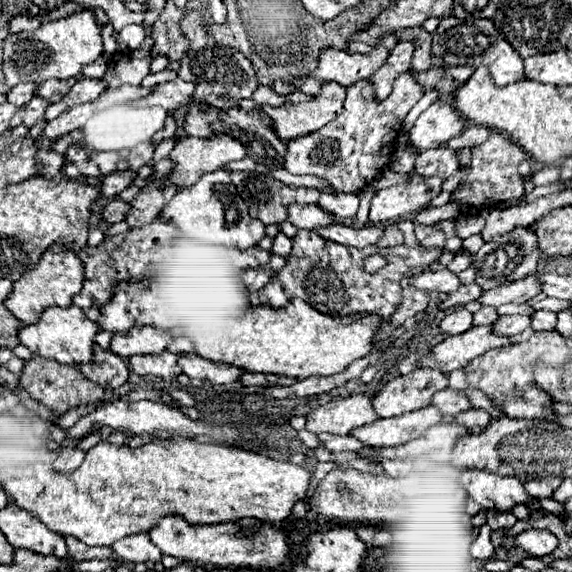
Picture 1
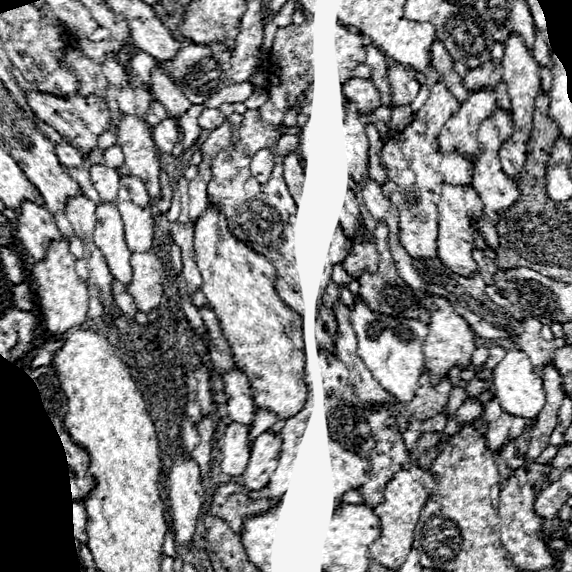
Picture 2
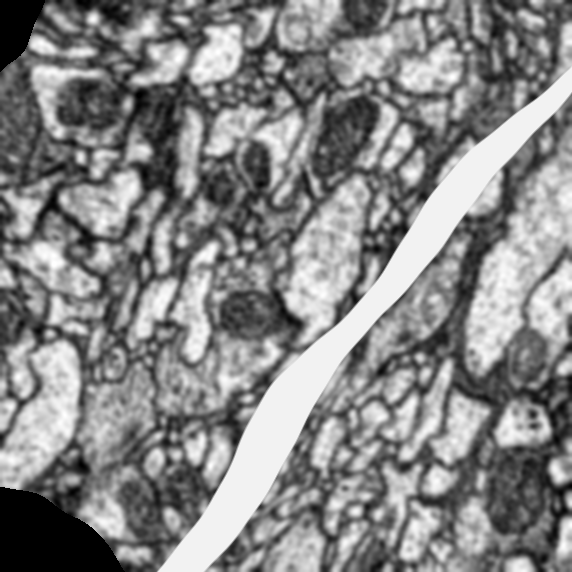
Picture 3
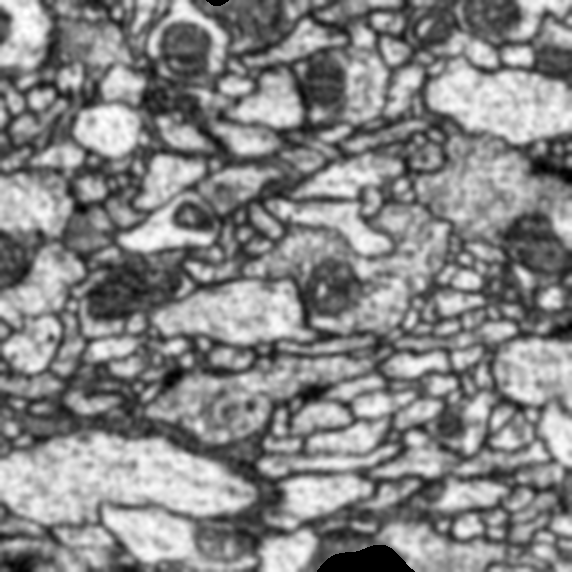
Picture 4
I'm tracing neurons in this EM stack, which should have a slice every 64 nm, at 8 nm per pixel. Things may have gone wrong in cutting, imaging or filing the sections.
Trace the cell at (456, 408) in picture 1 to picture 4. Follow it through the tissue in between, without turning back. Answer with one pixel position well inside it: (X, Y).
(419, 412)

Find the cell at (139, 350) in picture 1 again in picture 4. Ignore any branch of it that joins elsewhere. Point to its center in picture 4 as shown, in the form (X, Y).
(106, 348)

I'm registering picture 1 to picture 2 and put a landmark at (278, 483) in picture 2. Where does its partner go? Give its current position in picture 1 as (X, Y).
(105, 324)

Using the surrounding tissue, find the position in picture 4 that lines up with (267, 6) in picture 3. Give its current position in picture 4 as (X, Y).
(47, 151)

